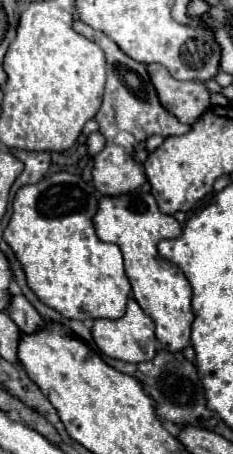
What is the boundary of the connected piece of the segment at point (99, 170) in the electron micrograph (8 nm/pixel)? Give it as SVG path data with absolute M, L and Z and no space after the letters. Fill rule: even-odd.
M75 19L73 29L79 35L87 37L89 41L97 43L103 49L107 59L107 85L105 85L103 105L95 115L99 123L99 131L107 139L107 145L99 155L95 155L93 185L103 197L121 197L125 193L139 189L147 181L143 167L133 161L133 152L139 141L145 141L151 135L161 135L161 137L183 135L189 131L189 125L179 123L171 113L167 113L161 107L157 93L149 81L145 65L125 55L115 41L111 41L105 33L91 29L87 23Z

